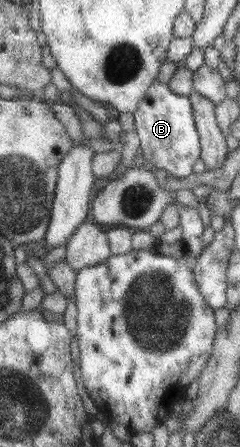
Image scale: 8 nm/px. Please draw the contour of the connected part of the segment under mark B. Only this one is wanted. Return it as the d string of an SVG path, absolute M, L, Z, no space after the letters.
M155 80L138 104L134 116L136 132L140 138L139 155L152 170L164 170L174 178L190 176L192 166L201 155L199 135L195 126L193 108L187 97L175 93L166 83Z

